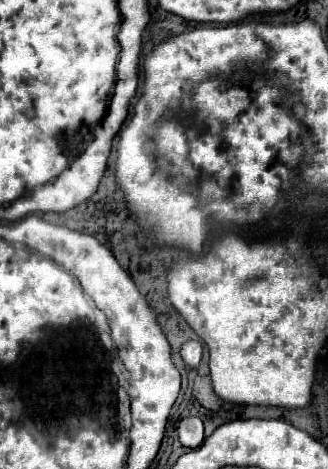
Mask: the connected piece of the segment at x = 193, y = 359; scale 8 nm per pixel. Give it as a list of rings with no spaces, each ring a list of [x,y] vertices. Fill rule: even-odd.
[[[186,341],[186,343],[182,345],[180,355],[182,355],[182,359],[184,359],[186,365],[198,367],[198,363],[200,363],[200,359],[202,359],[202,345],[200,345],[198,341]]]

